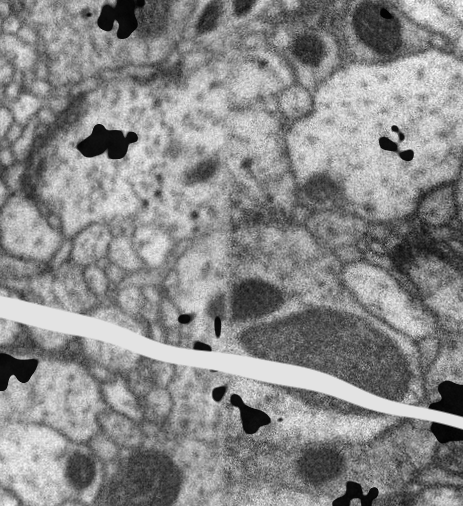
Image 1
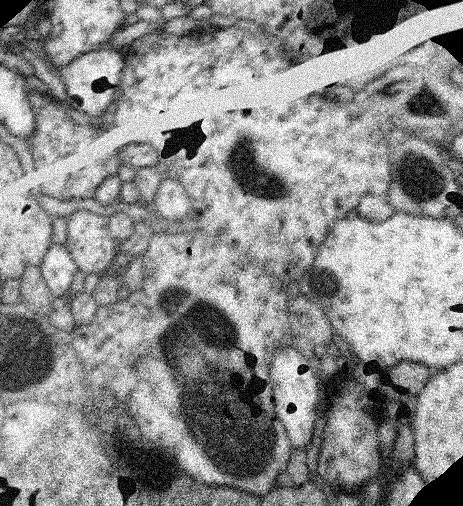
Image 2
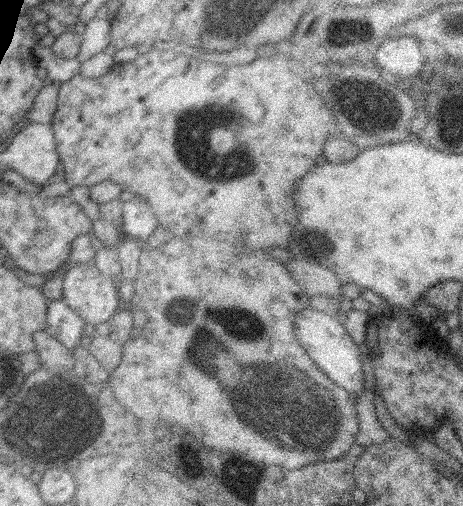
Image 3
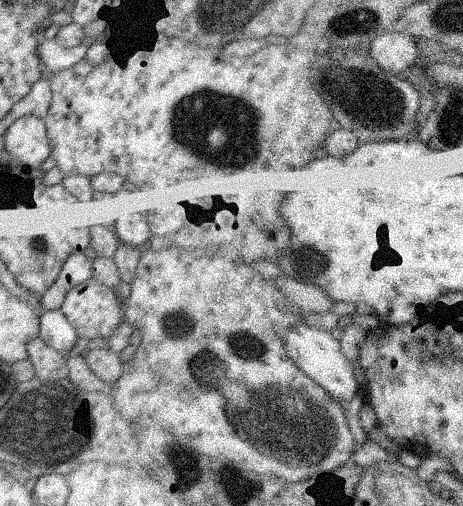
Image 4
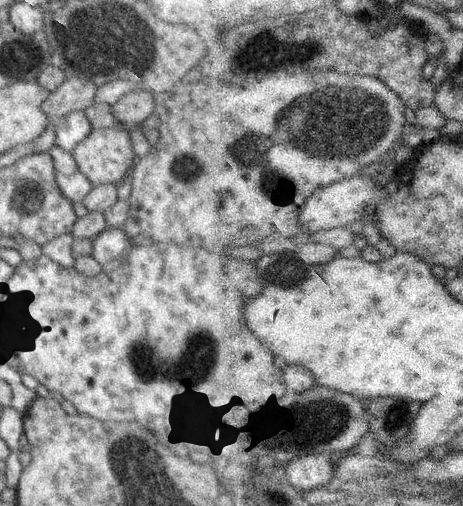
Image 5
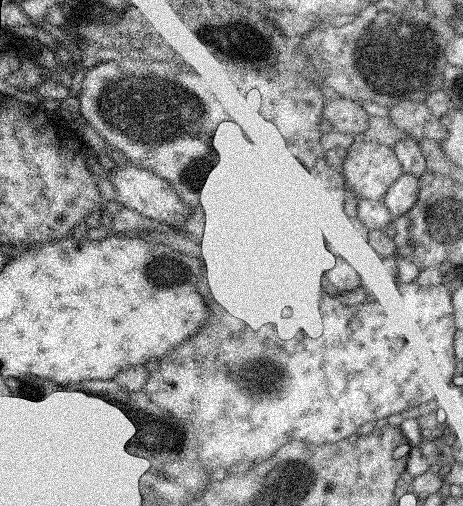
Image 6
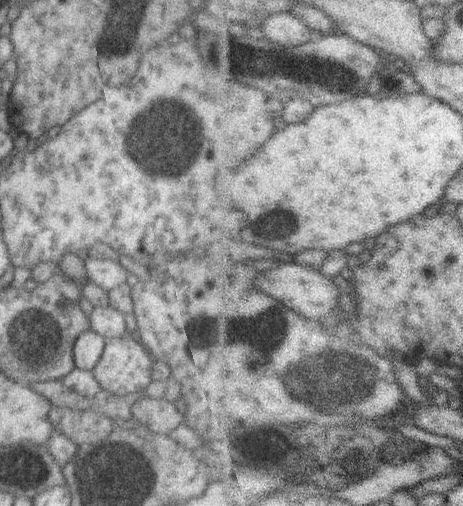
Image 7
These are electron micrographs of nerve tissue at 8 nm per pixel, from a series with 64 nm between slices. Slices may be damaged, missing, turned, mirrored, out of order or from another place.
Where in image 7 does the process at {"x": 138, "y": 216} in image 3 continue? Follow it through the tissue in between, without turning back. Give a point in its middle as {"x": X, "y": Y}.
{"x": 108, "y": 275}

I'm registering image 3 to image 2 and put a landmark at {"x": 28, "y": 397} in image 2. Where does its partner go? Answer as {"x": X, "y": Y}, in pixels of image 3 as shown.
{"x": 94, "y": 457}

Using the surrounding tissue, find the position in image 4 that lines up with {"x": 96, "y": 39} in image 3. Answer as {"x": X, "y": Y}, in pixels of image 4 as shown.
{"x": 98, "y": 29}

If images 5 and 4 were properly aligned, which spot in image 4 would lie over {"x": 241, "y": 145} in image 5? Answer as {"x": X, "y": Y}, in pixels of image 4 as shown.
{"x": 199, "y": 375}

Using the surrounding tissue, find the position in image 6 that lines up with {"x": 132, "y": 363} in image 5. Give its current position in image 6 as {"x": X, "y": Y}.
{"x": 300, "y": 385}

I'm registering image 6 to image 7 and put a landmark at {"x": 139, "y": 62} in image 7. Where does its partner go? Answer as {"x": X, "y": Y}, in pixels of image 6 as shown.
{"x": 274, "y": 455}

